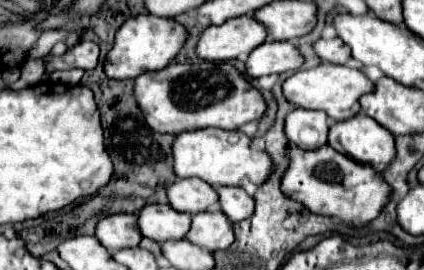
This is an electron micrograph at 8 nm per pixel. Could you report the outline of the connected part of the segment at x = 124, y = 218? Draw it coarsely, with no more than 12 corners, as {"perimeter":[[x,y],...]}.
{"perimeter":[[109,215],[95,237],[109,251],[137,247],[137,215]]}

